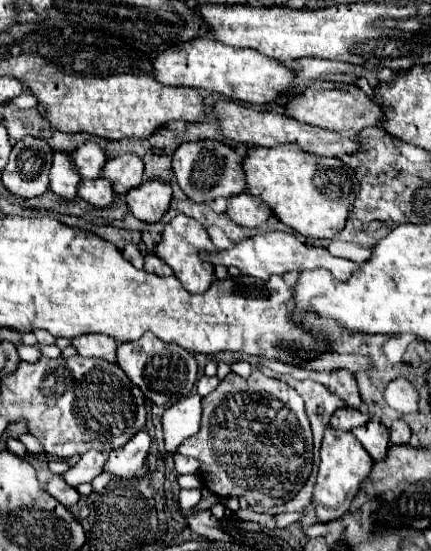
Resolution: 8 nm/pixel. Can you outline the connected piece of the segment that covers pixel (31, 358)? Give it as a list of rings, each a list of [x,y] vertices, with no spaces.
[[[20,345],[20,347],[18,347],[18,355],[20,355],[20,359],[22,359],[22,361],[34,363],[34,361],[38,361],[40,351],[38,351],[38,347],[36,347],[36,345]]]

